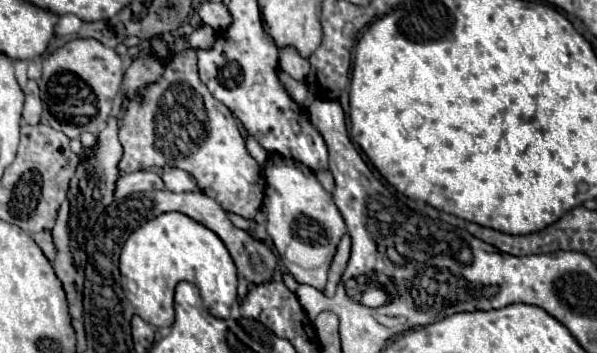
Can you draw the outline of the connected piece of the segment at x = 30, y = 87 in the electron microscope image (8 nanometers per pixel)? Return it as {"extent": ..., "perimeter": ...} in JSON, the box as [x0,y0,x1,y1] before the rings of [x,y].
{"extent":[23,81,41,125],"perimeter":[[[27,81],[25,93],[25,107],[23,107],[23,119],[29,125],[37,125],[41,119],[41,99],[39,99],[39,87],[35,81]]]}

